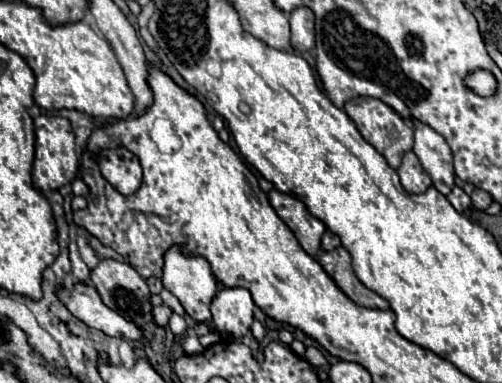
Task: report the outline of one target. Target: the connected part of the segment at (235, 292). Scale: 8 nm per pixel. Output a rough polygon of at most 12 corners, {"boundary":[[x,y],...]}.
{"boundary":[[223,288],[211,304],[215,330],[245,336],[255,304],[245,288]]}

